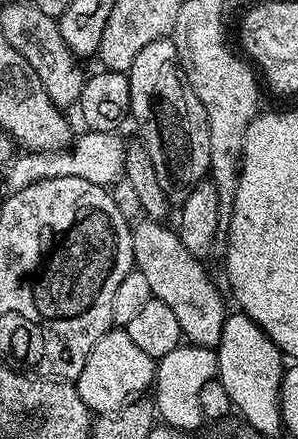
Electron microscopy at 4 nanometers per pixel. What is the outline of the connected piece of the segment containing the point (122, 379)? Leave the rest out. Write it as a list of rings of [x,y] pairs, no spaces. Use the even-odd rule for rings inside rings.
[[[112,328],[93,344],[93,352],[89,352],[89,360],[85,360],[85,368],[81,368],[74,388],[92,415],[114,414],[136,396],[146,395],[154,387],[156,363],[156,359],[145,356],[145,352],[129,340],[126,329]]]

